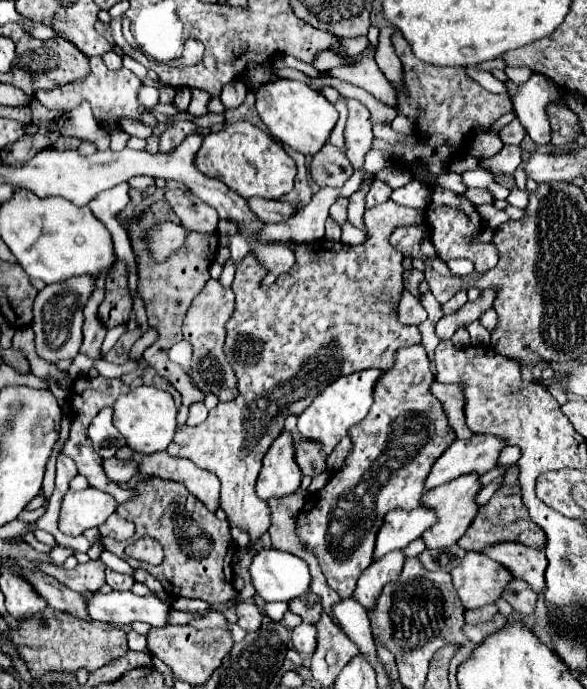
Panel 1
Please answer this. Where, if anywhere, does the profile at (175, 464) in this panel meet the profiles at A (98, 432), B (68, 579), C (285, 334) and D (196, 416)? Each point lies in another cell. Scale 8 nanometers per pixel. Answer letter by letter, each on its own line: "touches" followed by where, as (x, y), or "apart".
A: touches (118, 449)
B: apart
C: touches (202, 469)
D: apart

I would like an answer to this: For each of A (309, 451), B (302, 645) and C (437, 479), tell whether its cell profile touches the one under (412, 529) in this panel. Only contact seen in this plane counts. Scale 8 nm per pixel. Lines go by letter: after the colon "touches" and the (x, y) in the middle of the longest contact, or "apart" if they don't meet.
A: apart
B: apart
C: apart

